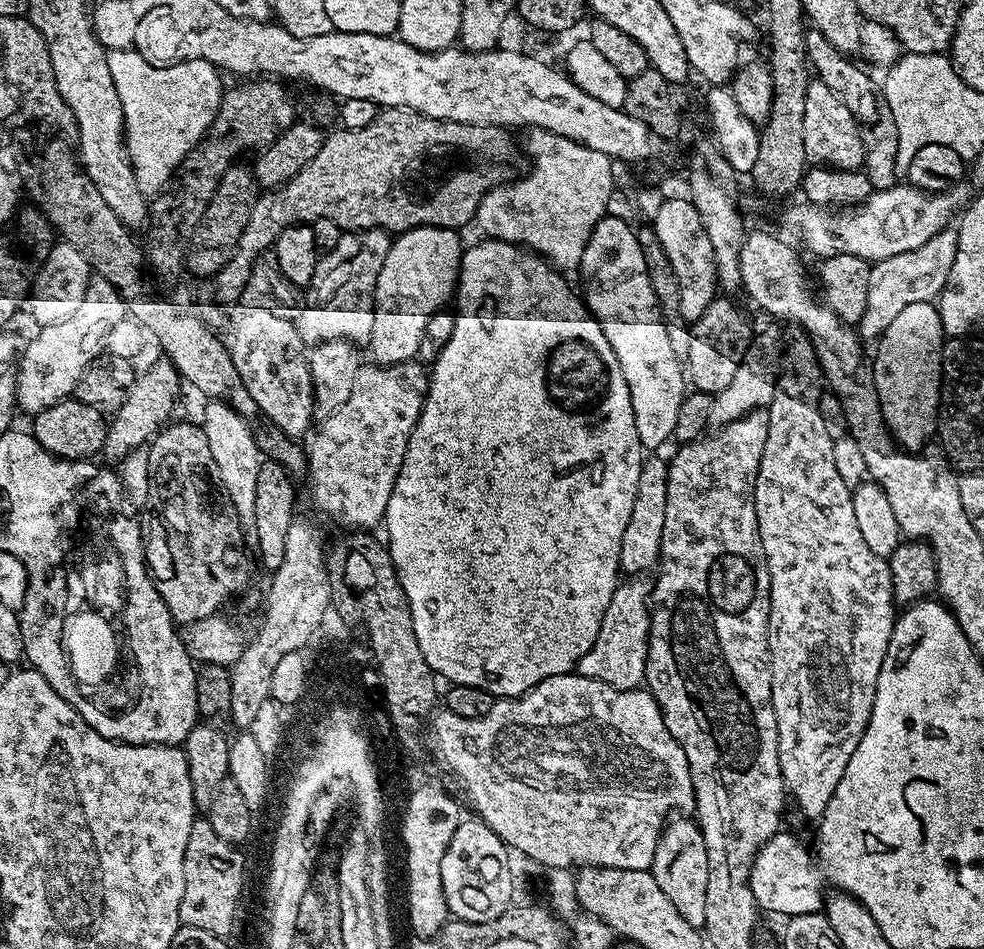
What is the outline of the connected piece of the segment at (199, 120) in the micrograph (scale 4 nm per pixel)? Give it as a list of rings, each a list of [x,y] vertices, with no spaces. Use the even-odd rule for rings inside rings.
[[[131,48],[114,49],[108,52],[110,78],[114,78],[114,86],[120,95],[124,111],[124,146],[134,170],[134,178],[138,190],[146,198],[159,196],[172,183],[180,164],[189,152],[204,139],[204,133],[211,126],[222,103],[221,73],[210,61],[187,60],[172,67],[155,68]]]

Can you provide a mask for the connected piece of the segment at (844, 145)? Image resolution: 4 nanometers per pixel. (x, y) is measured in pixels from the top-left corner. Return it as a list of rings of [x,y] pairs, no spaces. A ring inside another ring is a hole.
[[[816,78],[809,83],[806,90],[806,118],[802,122],[802,142],[806,146],[808,164],[834,170],[848,170],[854,172],[865,167],[865,139],[860,121],[846,110],[844,100],[823,80]]]

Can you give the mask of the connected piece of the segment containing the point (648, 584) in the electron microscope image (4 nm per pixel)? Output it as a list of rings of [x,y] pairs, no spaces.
[[[633,575],[617,583],[610,598],[610,606],[606,606],[606,614],[600,623],[598,638],[594,638],[594,646],[580,660],[579,675],[598,682],[606,682],[623,692],[644,684],[648,657],[650,597],[653,586],[653,581],[646,579],[648,578],[643,575]]]

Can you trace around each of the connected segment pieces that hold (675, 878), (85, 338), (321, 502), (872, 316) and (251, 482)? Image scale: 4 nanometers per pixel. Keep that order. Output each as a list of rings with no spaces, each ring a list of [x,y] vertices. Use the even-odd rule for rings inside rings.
[[[672,818],[665,823],[654,850],[650,871],[654,882],[658,882],[658,890],[670,898],[670,906],[678,910],[678,914],[690,927],[703,929],[706,922],[707,856],[703,834],[695,819]]]
[[[92,278],[88,281],[86,298],[82,298],[82,306],[78,306],[78,314],[73,314],[66,322],[61,322],[59,326],[46,326],[39,329],[36,337],[24,348],[24,353],[19,353],[20,369],[15,369],[16,378],[16,403],[21,413],[35,414],[54,406],[58,402],[69,399],[76,391],[76,380],[94,362],[94,358],[105,355],[105,344],[118,322],[126,318],[126,301],[120,292],[110,282],[101,278]]]
[[[407,362],[405,364],[395,364],[392,367],[381,366],[362,366],[358,370],[358,374],[354,378],[354,390],[350,390],[350,398],[346,398],[346,406],[342,406],[342,410],[338,410],[334,414],[330,414],[330,418],[319,421],[318,427],[315,429],[314,435],[311,437],[312,445],[306,448],[306,477],[308,476],[308,492],[312,495],[312,504],[324,516],[329,516],[332,520],[337,520],[340,524],[345,524],[348,530],[372,530],[375,524],[379,525],[383,521],[386,514],[386,506],[390,502],[390,494],[394,490],[394,482],[400,473],[400,467],[404,461],[404,455],[408,449],[408,443],[412,437],[412,431],[416,428],[416,423],[420,417],[420,411],[424,405],[424,398],[428,394],[428,377],[429,373],[418,362]]]
[[[955,227],[943,228],[930,242],[922,242],[918,250],[906,254],[894,254],[894,258],[877,260],[872,264],[870,291],[866,298],[866,314],[858,325],[861,341],[879,341],[885,330],[902,314],[902,310],[927,305],[935,301],[950,278],[950,266],[954,266],[954,254],[958,254],[958,231]]]
[[[212,398],[205,404],[208,405],[204,408],[202,427],[206,442],[210,442],[210,454],[214,454],[214,466],[220,486],[238,514],[245,537],[255,537],[254,498],[258,494],[258,470],[262,463],[262,453],[252,436],[252,424],[243,420],[223,399]]]

